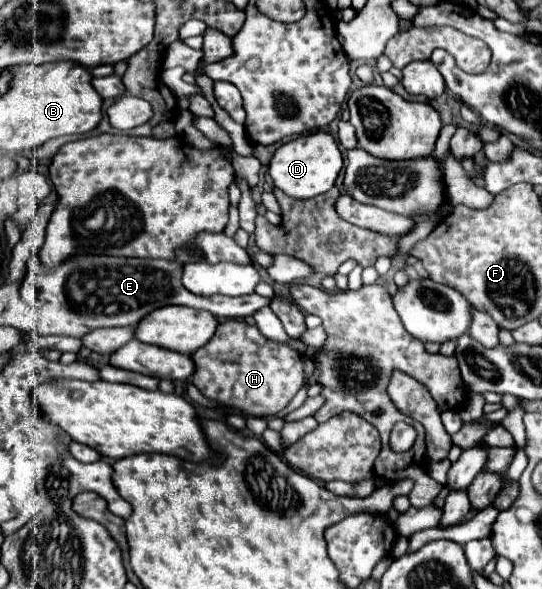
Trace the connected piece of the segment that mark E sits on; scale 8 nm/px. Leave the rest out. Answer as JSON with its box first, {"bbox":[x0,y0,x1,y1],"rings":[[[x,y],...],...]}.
{"bbox":[21,253,273,337],"rings":[[[33,253],[33,257],[27,263],[27,275],[21,285],[39,285],[37,293],[55,293],[53,311],[51,307],[41,307],[39,335],[65,335],[65,337],[81,337],[99,327],[127,327],[127,325],[135,327],[147,313],[165,305],[187,305],[193,309],[209,311],[221,319],[245,319],[273,301],[271,297],[261,297],[257,293],[239,297],[215,295],[213,299],[201,299],[183,287],[181,267],[183,265],[177,261],[163,261],[163,259],[147,261],[147,259],[121,259],[121,257],[107,257],[107,255],[79,255],[77,259],[67,259],[65,263],[61,263],[61,267],[49,271],[47,267],[41,267],[37,253]]]}

